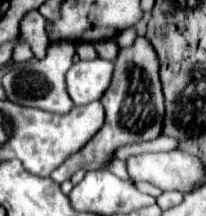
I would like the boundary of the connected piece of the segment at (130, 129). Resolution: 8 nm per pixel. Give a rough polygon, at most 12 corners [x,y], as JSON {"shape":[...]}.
{"shape":[[147,38],[119,50],[103,128],[51,174],[103,170],[161,136],[165,98]]}

